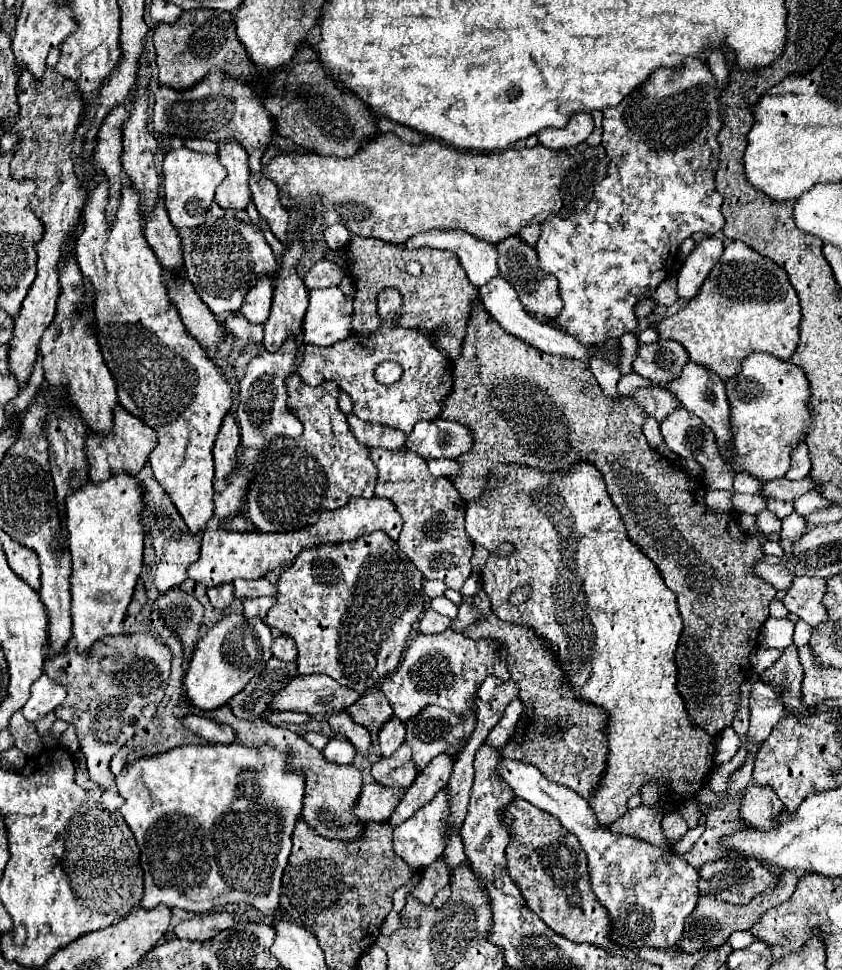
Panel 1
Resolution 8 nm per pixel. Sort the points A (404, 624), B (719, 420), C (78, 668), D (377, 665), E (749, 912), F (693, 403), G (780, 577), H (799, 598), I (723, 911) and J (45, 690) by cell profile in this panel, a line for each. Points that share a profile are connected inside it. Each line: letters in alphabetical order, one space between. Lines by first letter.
A D
B F
C
E I
G
H
J

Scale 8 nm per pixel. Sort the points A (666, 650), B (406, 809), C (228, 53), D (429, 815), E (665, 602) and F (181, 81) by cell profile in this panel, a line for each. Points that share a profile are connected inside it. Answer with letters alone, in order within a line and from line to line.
A E
B
C F
D

